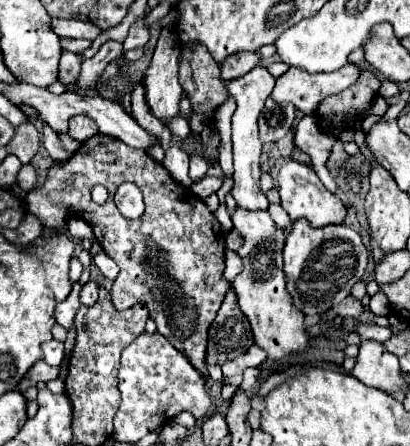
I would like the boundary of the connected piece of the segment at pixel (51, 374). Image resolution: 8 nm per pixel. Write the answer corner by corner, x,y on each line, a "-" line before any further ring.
38,361
38,363
34,363
34,365
30,367
30,371
26,373
26,377
30,379
32,385
36,385
36,383
40,383
40,381
48,383
48,381
52,381
52,379
58,377
58,367
50,367
50,365
46,365
44,361

